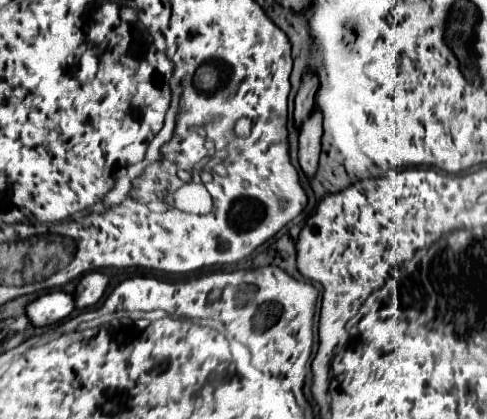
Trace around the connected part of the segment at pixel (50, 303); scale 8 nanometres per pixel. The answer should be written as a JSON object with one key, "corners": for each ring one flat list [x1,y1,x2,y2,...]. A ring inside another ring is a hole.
{"corners":[[51,291,45,293,41,297,37,297,35,301,31,301,25,307,25,313,31,321,31,325,35,327,45,327,45,325,53,325,65,317,71,315,73,311,73,297,63,293,63,291]]}

